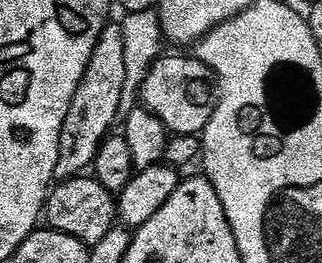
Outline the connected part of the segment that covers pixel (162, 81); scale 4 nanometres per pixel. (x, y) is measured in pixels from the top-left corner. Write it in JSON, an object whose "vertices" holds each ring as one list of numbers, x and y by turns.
{"vertices":[[171,55,168,59,156,58,143,82,142,106,153,112,167,126,168,132,175,135,199,135,203,132,215,112,216,102,213,72,194,57,186,59,183,55]]}

